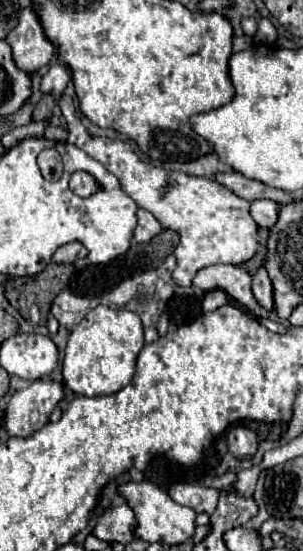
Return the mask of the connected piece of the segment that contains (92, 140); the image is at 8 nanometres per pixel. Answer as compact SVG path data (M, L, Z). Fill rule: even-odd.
M63 95L59 101L59 107L63 111L63 117L69 125L69 137L67 143L77 145L83 149L89 157L103 163L107 171L111 171L119 181L121 189L143 209L151 211L163 227L173 229L179 233L180 241L173 254L177 259L177 267L173 271L173 281L181 287L189 287L193 277L217 263L233 263L241 265L249 261L257 251L257 223L249 215L249 201L243 197L237 197L233 191L217 183L215 179L207 177L191 177L185 173L165 171L163 167L151 167L143 163L129 143L119 139L107 139L107 137L91 137L87 129L81 125L73 99L69 95Z

